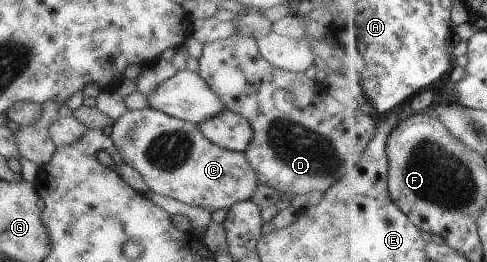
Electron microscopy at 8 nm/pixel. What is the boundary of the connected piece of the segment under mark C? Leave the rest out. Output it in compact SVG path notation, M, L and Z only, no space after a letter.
M157 109L129 110L115 120L111 139L119 151L124 163L137 169L150 191L179 200L193 207L203 207L214 212L227 209L239 201L251 200L258 180L246 153L229 151L208 141L198 129L198 125L189 121L170 117Z

